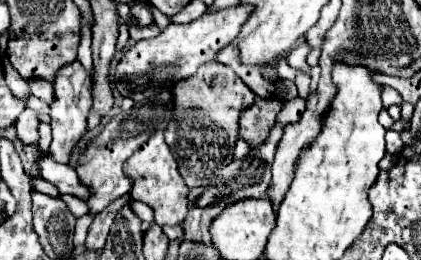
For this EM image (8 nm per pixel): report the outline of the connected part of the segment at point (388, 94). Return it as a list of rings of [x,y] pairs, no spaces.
[[[382,86],[382,102],[384,102],[384,110],[386,110],[386,108],[390,108],[392,104],[400,104],[402,98],[400,98],[400,94],[398,94],[394,88]]]

